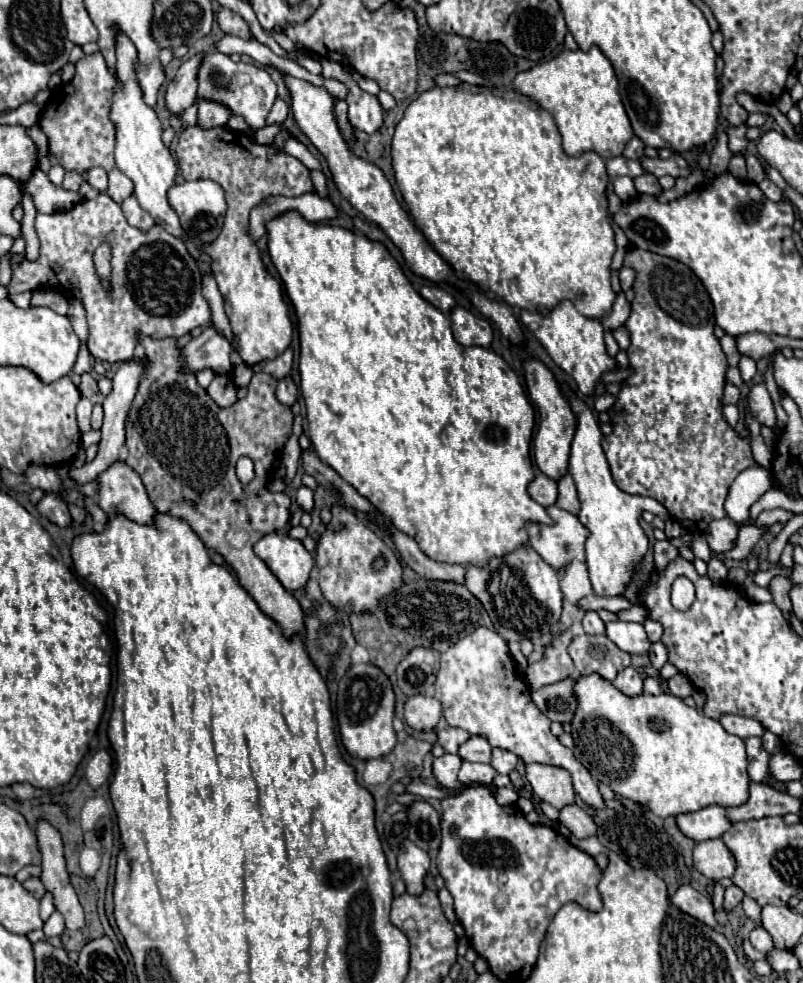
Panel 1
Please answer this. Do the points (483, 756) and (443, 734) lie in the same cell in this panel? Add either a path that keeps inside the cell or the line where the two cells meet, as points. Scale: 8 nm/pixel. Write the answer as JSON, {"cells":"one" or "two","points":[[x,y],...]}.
{"cells":"two","points":[[457,754],[460,745],[462,745],[462,743],[465,743],[471,736]]}

